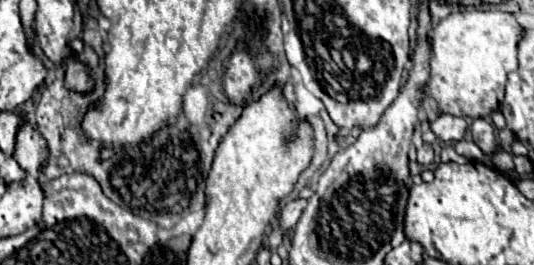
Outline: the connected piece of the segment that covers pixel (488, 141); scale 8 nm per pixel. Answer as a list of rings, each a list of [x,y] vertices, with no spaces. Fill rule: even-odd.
[[[476,118],[470,124],[474,142],[482,148],[484,154],[492,154],[496,148],[496,128],[488,118]]]

